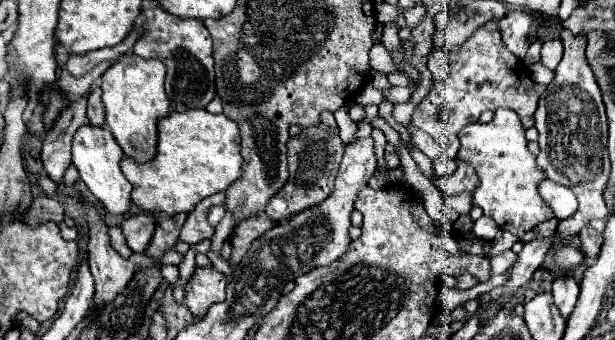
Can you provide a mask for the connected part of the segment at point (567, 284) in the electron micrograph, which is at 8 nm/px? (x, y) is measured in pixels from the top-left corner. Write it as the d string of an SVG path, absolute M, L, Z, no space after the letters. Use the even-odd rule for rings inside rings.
M557 276L555 278L553 298L555 298L555 304L557 304L559 312L561 312L561 316L569 318L569 314L575 308L577 296L579 296L579 284L575 282L573 276Z

